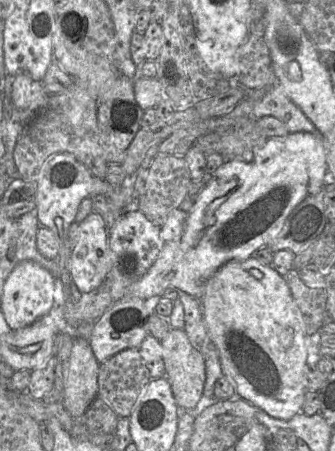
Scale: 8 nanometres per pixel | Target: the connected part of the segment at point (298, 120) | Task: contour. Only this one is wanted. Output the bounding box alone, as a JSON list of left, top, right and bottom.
[251,83,317,133]

